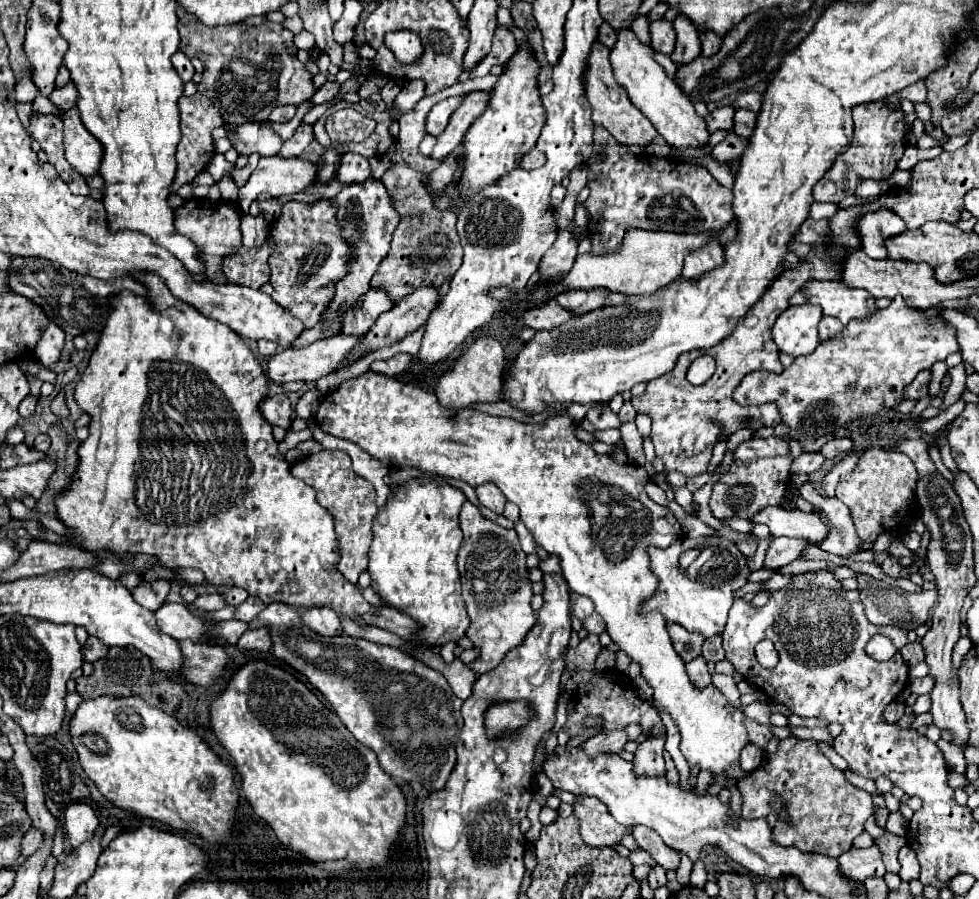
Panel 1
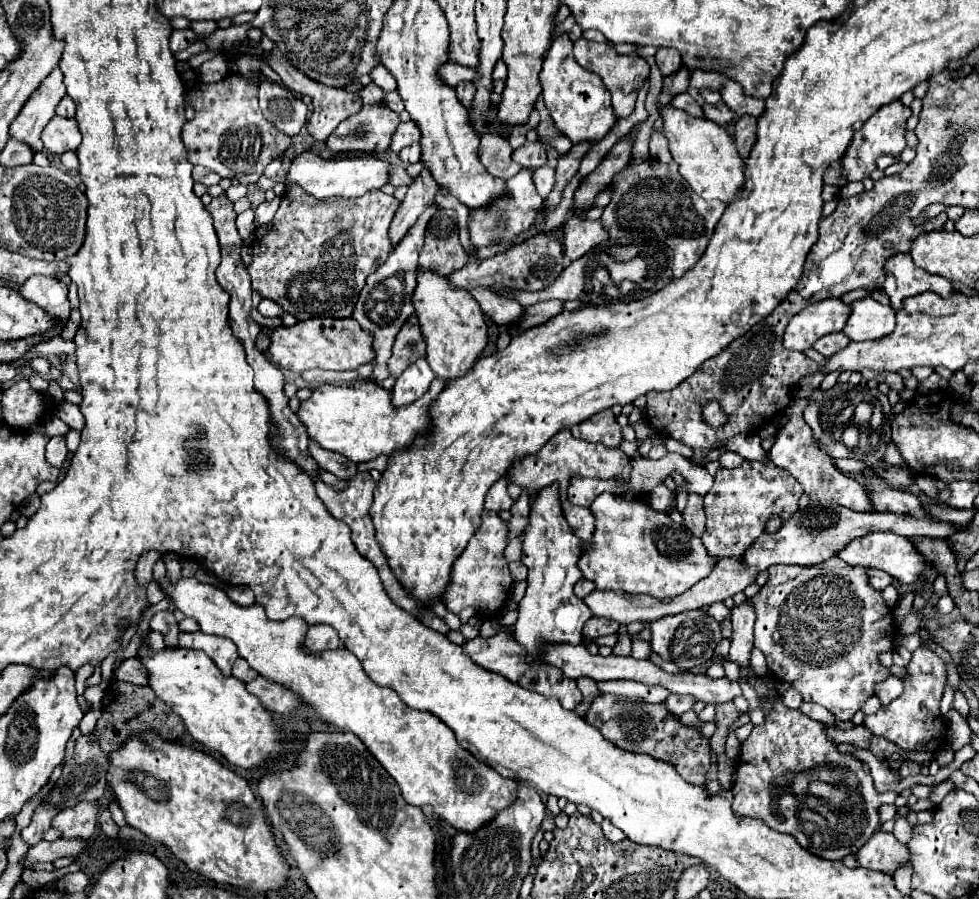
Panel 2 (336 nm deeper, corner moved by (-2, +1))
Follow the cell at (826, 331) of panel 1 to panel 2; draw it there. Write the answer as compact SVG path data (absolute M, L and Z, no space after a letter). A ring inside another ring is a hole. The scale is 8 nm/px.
M838 331L838 333L832 333L832 335L820 337L820 339L814 343L814 349L816 349L820 355L830 357L830 355L842 351L848 343L850 343L850 339L848 339L842 331Z

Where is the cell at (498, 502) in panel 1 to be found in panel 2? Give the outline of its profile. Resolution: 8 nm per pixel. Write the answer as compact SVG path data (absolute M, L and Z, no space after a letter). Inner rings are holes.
M502 477L490 487L490 491L486 495L486 509L498 513L498 511L506 511L510 507L512 507L512 499L506 491L506 479Z

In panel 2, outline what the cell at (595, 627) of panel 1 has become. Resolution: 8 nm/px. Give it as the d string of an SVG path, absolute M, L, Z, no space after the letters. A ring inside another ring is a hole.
M592 617L584 625L584 637L594 639L594 637L600 637L600 635L610 635L610 633L616 633L618 627L620 625L616 621L608 621L606 617Z

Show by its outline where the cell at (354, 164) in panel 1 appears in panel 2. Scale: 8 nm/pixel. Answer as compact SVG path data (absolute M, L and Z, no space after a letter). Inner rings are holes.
M392 165L392 169L388 171L388 177L390 177L390 185L394 185L394 187L412 183L412 177L408 177L408 173L404 171L402 165Z

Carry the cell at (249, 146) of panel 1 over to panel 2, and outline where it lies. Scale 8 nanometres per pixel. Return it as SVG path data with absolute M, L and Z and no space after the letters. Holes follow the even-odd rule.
M224 77L218 83L192 83L186 89L186 105L194 105L196 115L184 125L182 137L192 165L204 165L220 177L238 179L244 185L256 183L264 167L290 147L290 137L270 125L258 107L258 89L244 77ZM198 93L202 97L198 99Z

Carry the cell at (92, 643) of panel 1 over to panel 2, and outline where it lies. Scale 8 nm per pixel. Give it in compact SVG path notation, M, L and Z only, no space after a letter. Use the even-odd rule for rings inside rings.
M124 659L116 669L114 677L120 681L130 681L136 685L146 685L146 671L138 659Z

